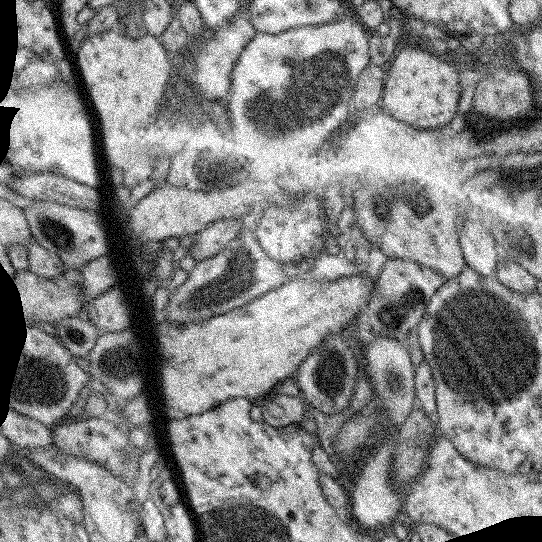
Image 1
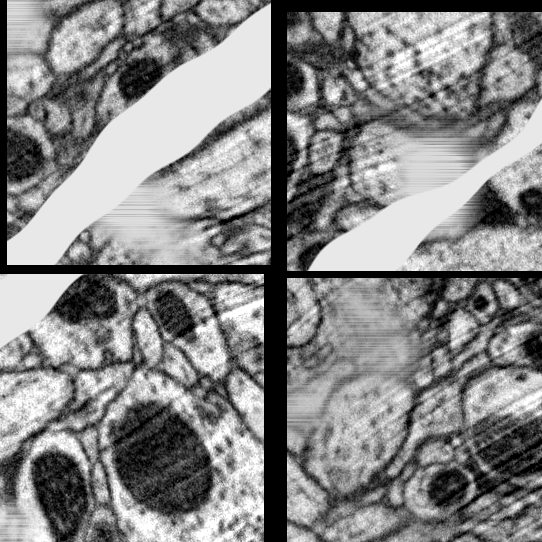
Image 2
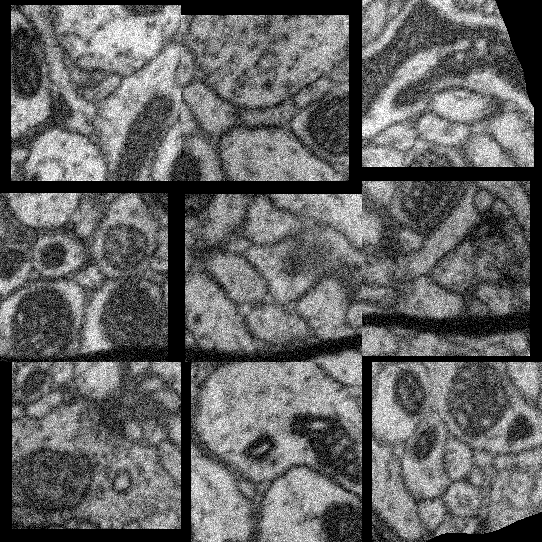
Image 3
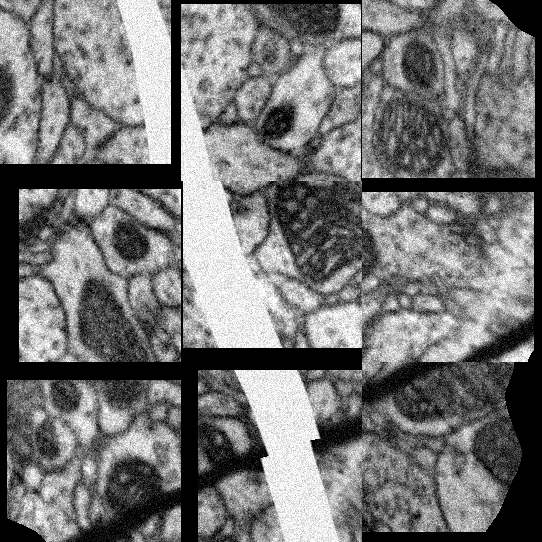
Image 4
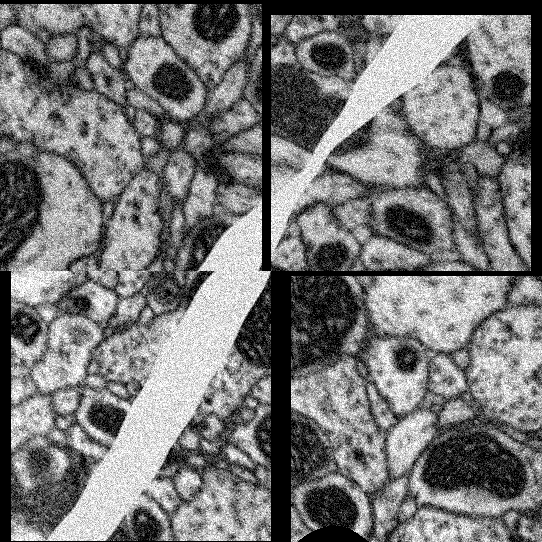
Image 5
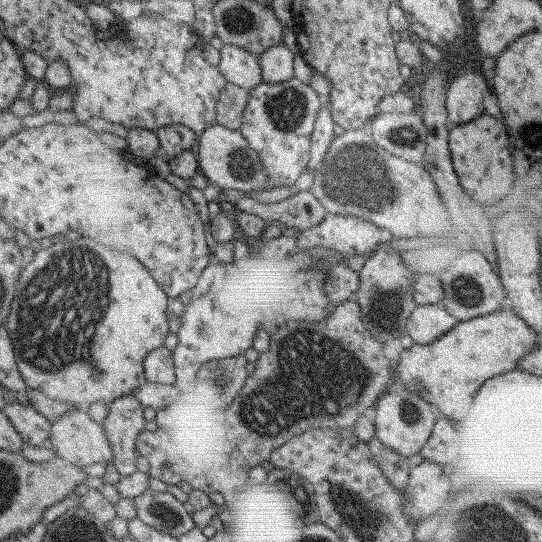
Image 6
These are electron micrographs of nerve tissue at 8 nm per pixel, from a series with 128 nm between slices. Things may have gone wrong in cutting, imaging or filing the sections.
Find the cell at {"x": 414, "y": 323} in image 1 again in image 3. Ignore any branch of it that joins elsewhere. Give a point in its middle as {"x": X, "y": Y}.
{"x": 214, "y": 114}

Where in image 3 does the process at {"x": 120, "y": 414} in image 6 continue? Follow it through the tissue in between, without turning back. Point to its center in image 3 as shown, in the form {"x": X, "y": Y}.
{"x": 473, "y": 393}

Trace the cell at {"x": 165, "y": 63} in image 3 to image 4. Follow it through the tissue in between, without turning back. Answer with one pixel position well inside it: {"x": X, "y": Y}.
{"x": 101, "y": 330}

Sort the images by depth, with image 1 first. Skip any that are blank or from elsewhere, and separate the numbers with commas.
1, 2, 3, 4, 5, 6

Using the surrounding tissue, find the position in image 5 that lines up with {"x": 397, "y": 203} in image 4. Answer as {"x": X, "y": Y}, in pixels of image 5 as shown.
{"x": 256, "y": 399}

